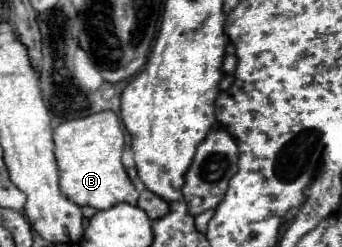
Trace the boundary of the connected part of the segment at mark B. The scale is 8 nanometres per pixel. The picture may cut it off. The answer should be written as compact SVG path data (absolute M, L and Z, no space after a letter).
M106 110L90 114L84 118L68 120L60 126L52 124L50 114L50 126L52 140L54 132L54 154L60 170L60 192L68 200L72 200L78 206L92 206L96 210L108 210L118 202L126 202L132 206L138 202L134 182L128 178L120 160L124 150L124 132L122 122L114 112Z

